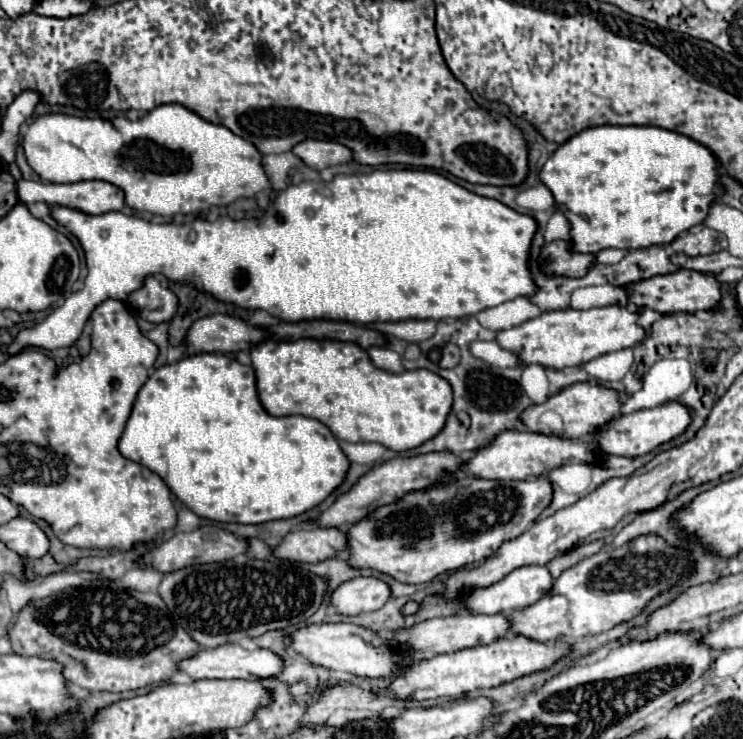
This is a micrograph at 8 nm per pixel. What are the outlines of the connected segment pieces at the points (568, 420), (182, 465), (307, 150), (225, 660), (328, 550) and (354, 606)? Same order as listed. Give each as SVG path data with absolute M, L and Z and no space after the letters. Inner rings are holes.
M578 382L578 384L572 384L572 386L552 394L546 402L532 404L530 408L526 408L526 412L522 412L522 420L520 422L524 424L524 428L528 432L540 432L540 416L546 410L552 410L552 412L556 412L562 418L562 422L564 422L562 436L564 438L584 438L590 432L594 432L596 428L604 426L614 416L618 416L620 414L620 402L618 402L618 392L614 392L610 388L604 388L602 384Z
M194 354L158 368L138 392L118 450L156 472L196 516L240 524L292 518L314 508L342 484L350 464L322 422L306 416L270 416L258 400L252 366L242 366L224 354Z
M304 140L294 146L292 150L306 166L314 170L324 170L328 166L346 164L352 160L350 148L338 142L324 142L324 140Z
M238 642L234 644L222 644L212 650L198 650L194 656L180 660L178 670L186 672L192 680L202 680L202 678L242 678L242 680L264 680L278 676L282 672L282 660L270 652L270 650L244 650Z
M314 526L288 532L284 540L274 546L274 556L292 562L322 562L338 550L346 550L346 534L338 528Z
M354 578L340 584L332 596L330 604L342 616L358 616L366 612L380 610L390 598L390 588L378 578Z

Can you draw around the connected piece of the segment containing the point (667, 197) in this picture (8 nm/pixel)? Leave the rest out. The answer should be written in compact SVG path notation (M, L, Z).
M594 126L594 128L586 128L578 134L574 134L570 140L566 140L564 144L560 144L550 158L546 160L546 164L540 170L540 182L552 192L554 200L556 200L556 210L562 210L562 214L566 216L566 220L570 222L570 250L574 252L582 252L582 254L596 254L604 248L622 248L622 250L636 250L636 248L648 248L652 244L670 244L680 232L702 224L704 218L708 216L708 204L714 200L714 186L718 182L716 176L716 168L718 162L712 156L712 152L708 148L704 148L702 144L690 140L688 136L682 136L678 132L670 132L664 128L656 128L656 126Z

